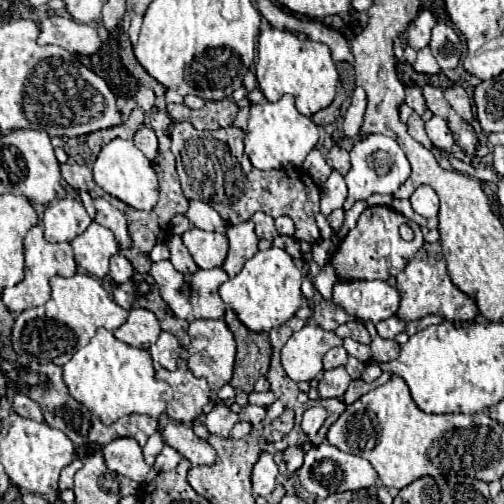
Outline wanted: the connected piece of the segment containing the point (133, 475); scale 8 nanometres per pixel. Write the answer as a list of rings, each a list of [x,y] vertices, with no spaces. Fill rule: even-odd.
[[[115,439],[103,447],[103,457],[109,471],[125,475],[139,485],[147,485],[157,477],[157,471],[149,467],[143,459],[141,445],[135,439]]]

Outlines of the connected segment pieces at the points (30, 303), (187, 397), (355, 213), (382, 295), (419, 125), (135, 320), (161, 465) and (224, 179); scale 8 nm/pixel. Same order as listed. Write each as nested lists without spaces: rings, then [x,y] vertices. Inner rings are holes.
[[[35,225],[25,235],[25,279],[15,287],[7,287],[1,295],[1,299],[11,313],[21,313],[29,307],[39,307],[39,305],[47,303],[51,297],[49,277],[53,277],[53,275],[71,277],[75,271],[77,271],[77,265],[73,259],[71,245],[69,243],[47,243],[43,237],[43,225]]]
[[[179,359],[175,371],[165,371],[159,367],[157,377],[167,381],[173,389],[173,399],[167,405],[167,415],[173,421],[191,423],[195,417],[201,415],[203,405],[211,399],[207,381],[197,379],[183,359]]]
[[[359,201],[359,203],[355,203],[347,213],[345,213],[345,223],[343,223],[343,227],[341,227],[341,231],[335,231],[335,237],[343,237],[347,231],[351,231],[353,227],[355,227],[355,223],[357,223],[357,219],[359,219],[359,215],[365,211],[365,207],[367,207],[367,203],[365,201]]]
[[[347,281],[335,283],[333,303],[349,315],[379,323],[399,309],[399,291],[387,281]]]
[[[401,105],[401,119],[405,117],[405,123],[407,123],[407,127],[409,127],[409,133],[411,133],[411,137],[415,139],[415,141],[419,141],[421,145],[425,145],[427,149],[435,149],[433,147],[433,143],[429,141],[429,137],[427,137],[427,133],[425,133],[425,123],[423,123],[423,119],[411,109],[411,107],[407,107],[407,105]]]
[[[131,309],[127,321],[113,331],[113,335],[119,341],[139,349],[149,349],[159,337],[159,333],[161,333],[159,321],[155,319],[155,315],[151,315],[151,311],[143,309]]]
[[[165,445],[163,451],[159,453],[159,457],[157,457],[157,461],[155,461],[153,467],[155,467],[157,471],[173,471],[179,461],[181,461],[181,455],[179,455],[173,447]]]
[[[175,123],[171,131],[171,151],[179,155],[177,173],[187,199],[197,199],[211,203],[211,207],[231,225],[247,221],[263,209],[265,213],[289,215],[295,223],[295,237],[299,241],[315,243],[319,239],[319,229],[315,225],[315,215],[319,213],[319,187],[303,171],[289,175],[285,171],[259,171],[251,165],[243,151],[245,131],[231,125],[217,131],[197,131],[191,123]],[[211,163],[215,169],[215,181],[211,187]]]

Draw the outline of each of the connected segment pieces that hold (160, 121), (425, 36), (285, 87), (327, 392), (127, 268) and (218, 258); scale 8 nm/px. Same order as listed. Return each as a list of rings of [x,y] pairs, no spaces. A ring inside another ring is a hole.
[[[155,111],[151,113],[151,127],[159,133],[159,131],[167,131],[169,125],[171,125],[171,117],[165,113],[165,111]]]
[[[421,11],[413,21],[411,25],[407,27],[407,41],[413,49],[423,49],[429,45],[429,39],[431,39],[431,29],[435,25],[435,17],[431,11]]]
[[[267,29],[259,35],[257,45],[257,83],[267,101],[279,101],[283,95],[295,97],[295,107],[301,115],[311,117],[319,109],[331,105],[339,81],[329,47],[311,39],[299,39],[291,31]]]
[[[337,367],[331,371],[325,371],[321,381],[319,381],[319,397],[321,399],[331,399],[331,397],[341,397],[347,391],[351,377],[347,375],[345,367]]]
[[[113,255],[111,267],[109,267],[109,277],[117,283],[125,283],[127,279],[131,279],[131,275],[133,275],[131,263],[123,255]]]
[[[189,229],[181,235],[183,245],[189,249],[193,261],[201,269],[213,269],[221,267],[227,257],[227,237],[223,233],[215,231],[203,231],[203,229]]]

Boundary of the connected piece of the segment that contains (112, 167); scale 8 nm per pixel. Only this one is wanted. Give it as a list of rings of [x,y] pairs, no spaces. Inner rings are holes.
[[[113,139],[111,143],[107,143],[97,161],[93,163],[93,177],[95,183],[109,195],[121,199],[123,203],[131,205],[133,209],[143,209],[143,211],[151,211],[159,199],[159,181],[157,175],[153,171],[151,161],[135,147],[133,141],[125,141],[125,139]]]

